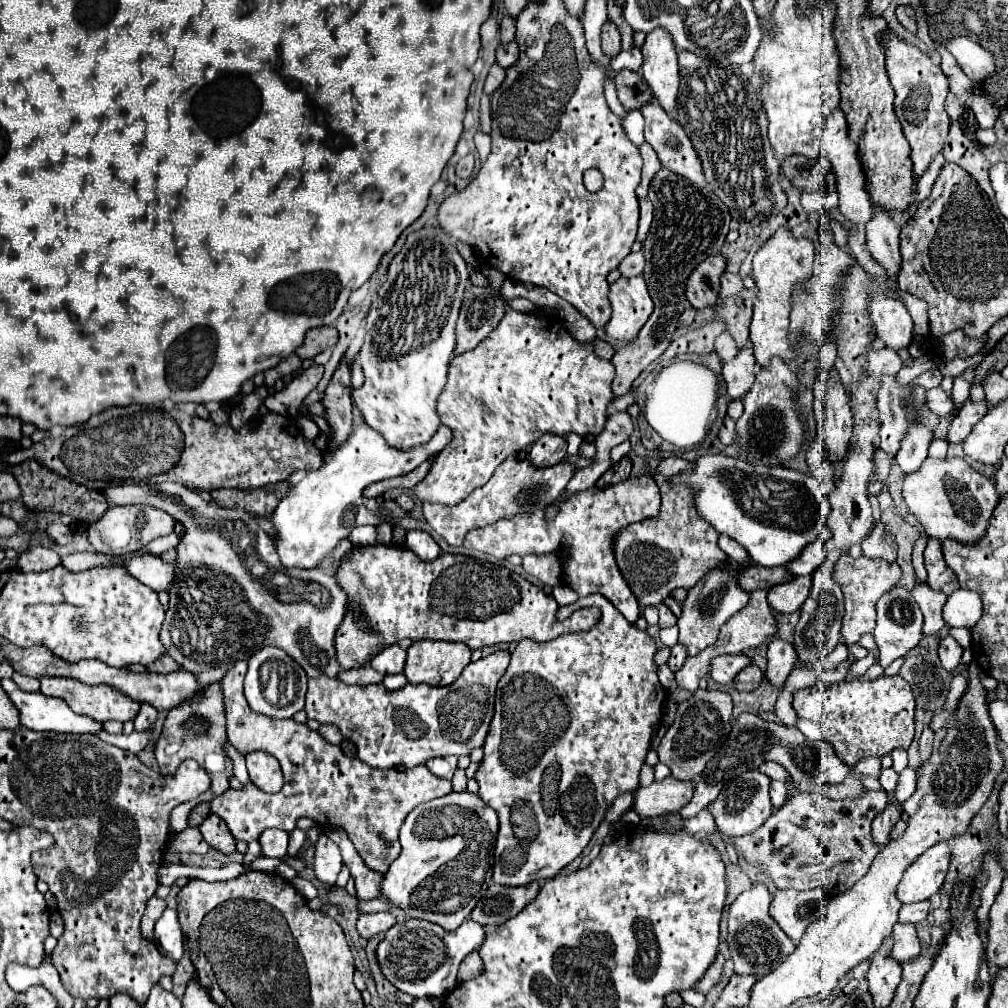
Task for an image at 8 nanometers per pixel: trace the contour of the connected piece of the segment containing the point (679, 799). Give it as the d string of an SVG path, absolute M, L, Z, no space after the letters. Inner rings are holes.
M668 775L662 781L654 781L648 787L640 787L636 791L636 799L632 809L640 817L658 817L664 811L676 813L682 805L686 805L692 797L694 783L692 781L680 781L672 775Z

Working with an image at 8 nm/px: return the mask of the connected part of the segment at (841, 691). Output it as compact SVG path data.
M880 677L874 681L866 679L850 679L836 685L828 685L824 691L818 691L816 687L806 687L794 691L792 707L800 719L808 719L816 723L826 741L832 743L836 757L844 761L848 767L854 767L860 759L866 757L884 757L890 755L896 747L908 749L914 737L914 695L910 685L902 677Z

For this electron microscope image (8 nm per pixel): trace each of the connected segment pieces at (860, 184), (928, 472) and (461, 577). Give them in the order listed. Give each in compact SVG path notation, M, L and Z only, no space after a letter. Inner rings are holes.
M838 107L830 113L830 117L826 121L824 135L822 135L822 149L824 149L826 157L830 159L834 173L838 177L836 189L840 195L842 215L856 225L866 225L868 219L872 219L874 203L872 203L872 199L868 199L868 191L864 189L864 169L860 167L860 157L856 157L856 143L852 143L852 139L848 139L848 121L844 119L844 111L840 111Z
M928 457L920 471L904 477L902 495L928 537L940 541L956 539L960 543L974 543L984 535L988 519L998 503L994 481L972 469L962 457Z
M366 545L354 547L352 559L342 561L336 579L340 587L348 593L350 607L344 615L340 629L336 631L336 655L342 669L358 669L374 655L378 655L384 647L394 645L400 639L438 639L438 641L458 641L474 649L494 647L500 643L520 643L522 639L532 641L550 641L568 631L586 631L598 619L598 609L578 609L566 621L556 619L558 605L552 595L544 593L540 587L526 581L516 571L506 567L478 561L466 555L450 555L444 553L434 561L422 561L406 547L392 545Z

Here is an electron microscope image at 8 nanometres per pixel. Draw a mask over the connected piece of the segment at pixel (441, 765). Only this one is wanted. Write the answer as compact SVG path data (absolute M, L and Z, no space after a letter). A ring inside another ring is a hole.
M444 757L444 759L432 759L426 763L430 767L430 771L436 775L436 777L442 777L442 779L452 779L456 767L458 767L458 759L456 757Z

